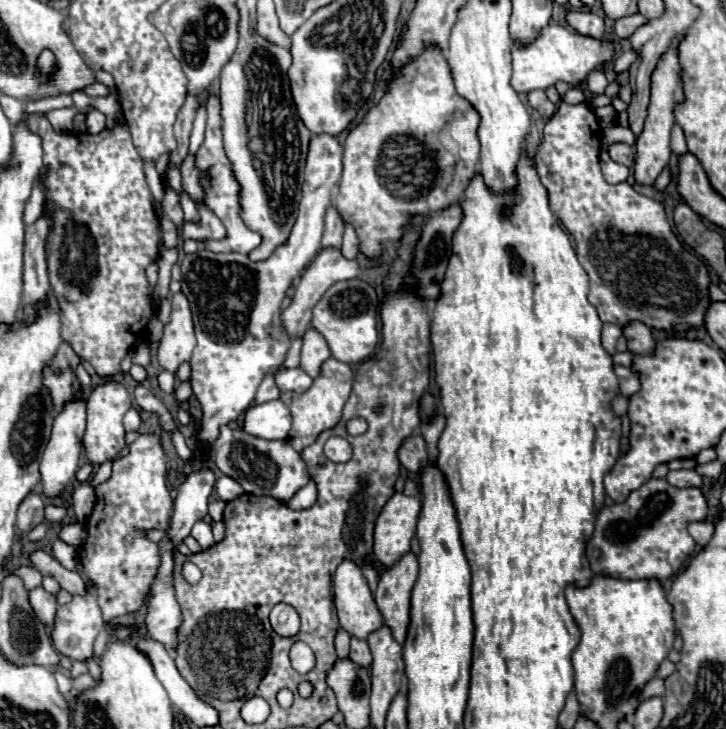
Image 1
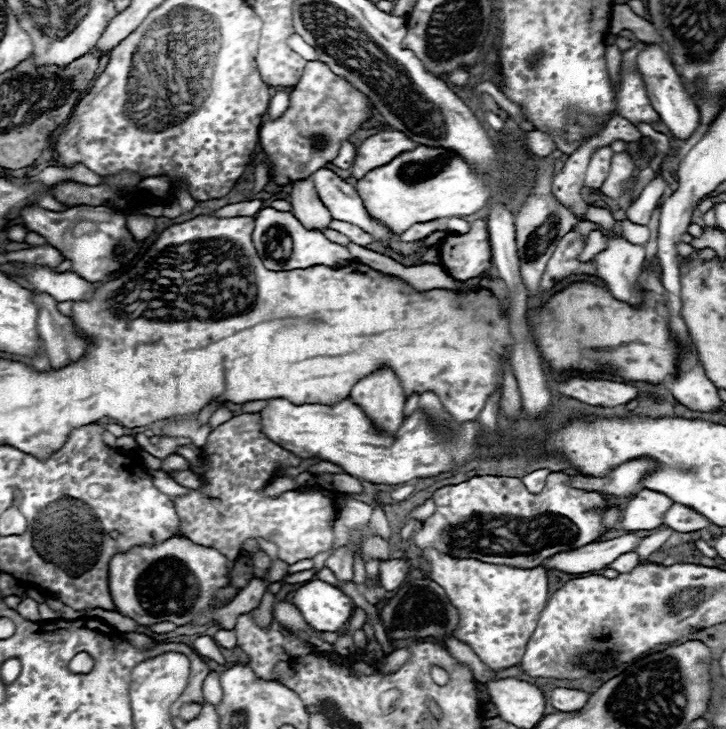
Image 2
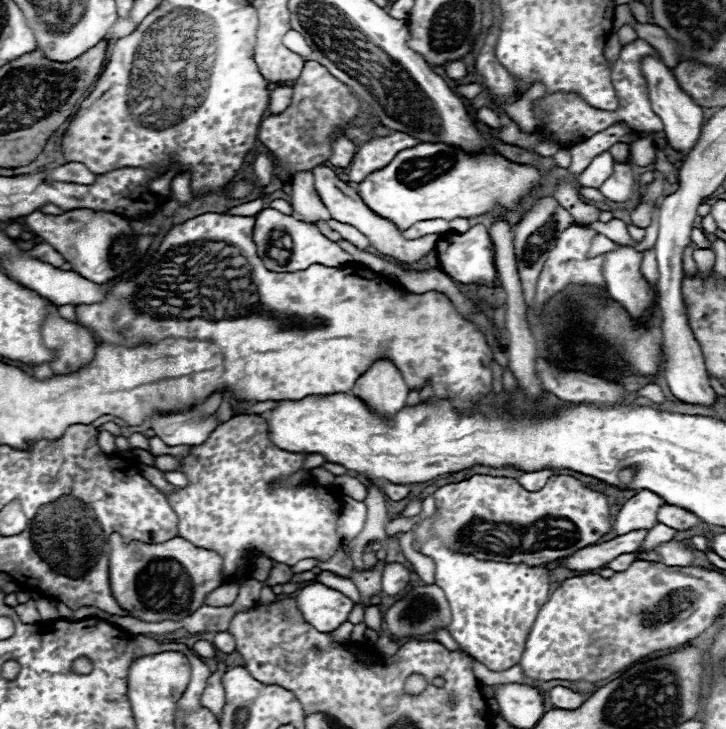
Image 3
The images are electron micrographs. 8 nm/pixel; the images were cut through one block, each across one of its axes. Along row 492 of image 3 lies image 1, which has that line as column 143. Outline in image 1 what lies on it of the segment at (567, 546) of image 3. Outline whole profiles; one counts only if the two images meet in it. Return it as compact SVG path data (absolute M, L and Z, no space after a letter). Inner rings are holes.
M140 434L136 442L130 444L128 454L114 460L112 476L100 486L96 486L96 502L98 504L94 504L90 518L86 518L88 540L82 548L80 564L90 586L94 586L96 590L98 606L102 608L104 624L108 626L116 616L140 610L140 606L146 602L146 596L150 596L150 584L154 582L154 572L158 572L158 564L162 562L160 546L150 542L146 536L148 530L168 530L174 512L174 500L170 498L170 486L168 486L166 454L162 450L158 434Z

